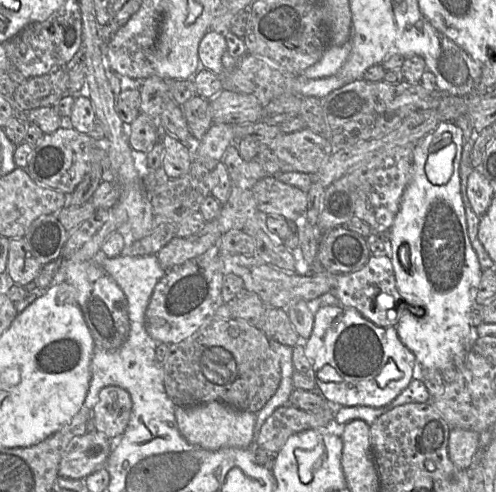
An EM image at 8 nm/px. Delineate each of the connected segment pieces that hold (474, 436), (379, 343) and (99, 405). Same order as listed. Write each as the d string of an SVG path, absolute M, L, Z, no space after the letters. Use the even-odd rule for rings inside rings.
M452 428L449 435L448 454L453 464L467 470L478 448L480 435L476 431Z
M340 304L320 306L314 314L311 336L302 343L316 377L317 391L333 406L386 406L409 385L413 377L419 377L420 366L414 354L399 339L396 327L377 326L351 307ZM325 365L333 368L339 376L338 381L323 381L318 377L318 373Z
M118 386L102 388L92 409L95 431L108 440L122 436L128 426L131 409L131 397L125 389Z

